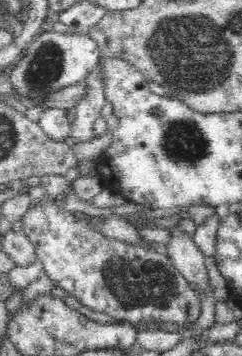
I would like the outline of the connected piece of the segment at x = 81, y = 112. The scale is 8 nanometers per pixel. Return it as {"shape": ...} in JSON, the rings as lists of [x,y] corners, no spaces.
{"shape":[[[96,68],[93,70],[85,81],[91,85],[89,94],[85,96],[84,100],[76,107],[75,119],[70,122],[70,140],[76,146],[81,144],[89,144],[95,138],[98,138],[97,131],[95,131],[95,120],[101,116],[106,96],[102,89],[101,79],[97,76]]]}

